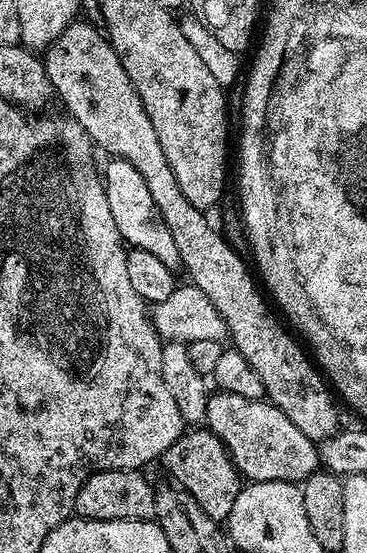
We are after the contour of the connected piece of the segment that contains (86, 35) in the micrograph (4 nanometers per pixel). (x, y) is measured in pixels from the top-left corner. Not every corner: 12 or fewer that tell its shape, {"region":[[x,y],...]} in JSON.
{"region":[[98,26],[45,48],[52,92],[98,150],[145,177],[182,270],[264,396],[305,437],[336,400],[248,260],[181,193]]}

